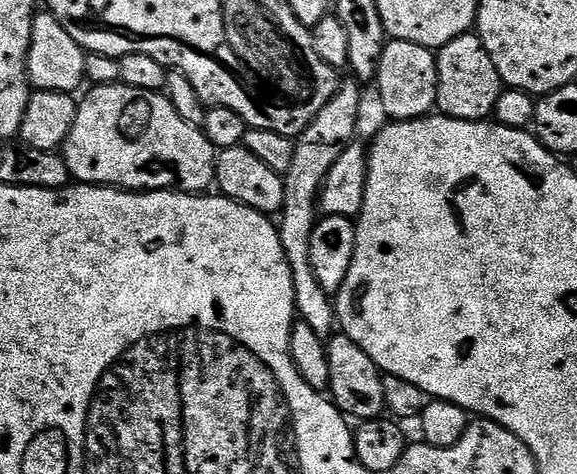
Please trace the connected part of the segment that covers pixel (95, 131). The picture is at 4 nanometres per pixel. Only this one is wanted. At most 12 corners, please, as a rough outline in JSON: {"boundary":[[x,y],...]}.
{"boundary":[[94,86],[71,179],[206,192],[216,148],[165,93]]}

